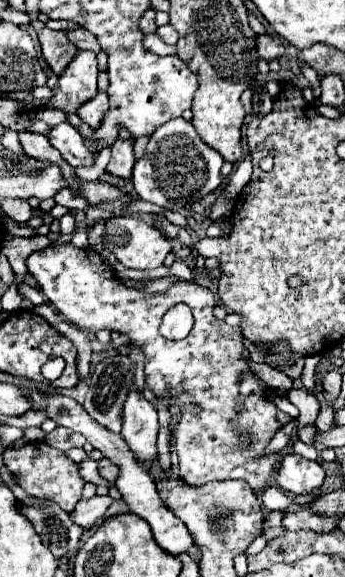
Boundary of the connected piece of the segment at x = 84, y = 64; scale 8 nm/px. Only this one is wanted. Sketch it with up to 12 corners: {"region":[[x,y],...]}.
{"region":[[78,51],[44,103],[28,97],[26,113],[70,109],[96,97],[96,55]]}

